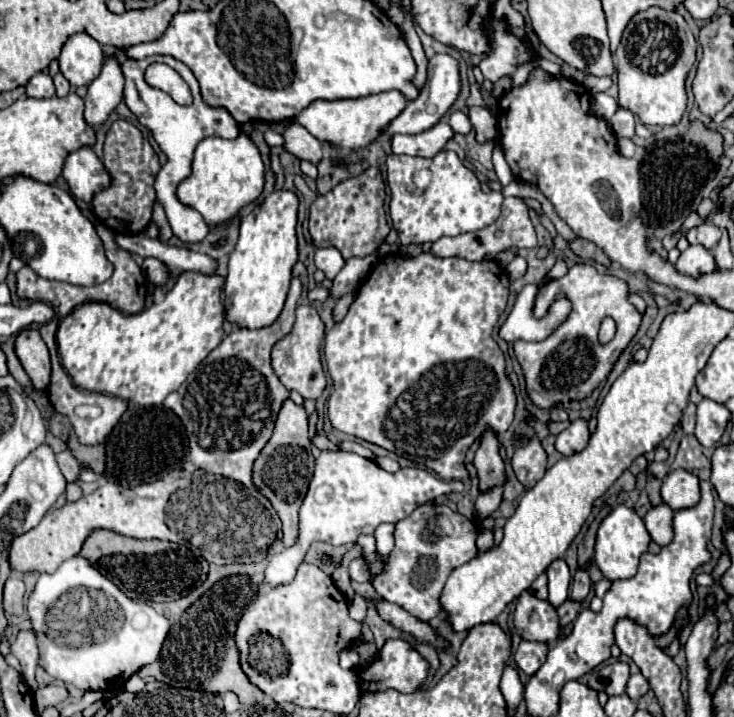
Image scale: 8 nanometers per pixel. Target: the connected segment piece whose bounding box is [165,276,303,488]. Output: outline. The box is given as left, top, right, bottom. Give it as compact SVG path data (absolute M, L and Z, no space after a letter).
M293 276L285 308L275 324L261 330L233 330L197 366L181 388L165 400L165 406L169 406L187 428L191 462L197 468L237 480L247 488L255 488L253 464L271 438L281 402L289 396L287 388L283 388L271 368L271 348L291 332L301 292L303 282L299 276Z

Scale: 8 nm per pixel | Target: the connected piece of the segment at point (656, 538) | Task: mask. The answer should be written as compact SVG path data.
M659 504L659 506L653 506L649 510L649 514L643 518L645 520L645 526L647 526L647 532L651 534L653 542L657 542L661 548L671 544L675 532L673 532L673 510L667 506L667 504Z

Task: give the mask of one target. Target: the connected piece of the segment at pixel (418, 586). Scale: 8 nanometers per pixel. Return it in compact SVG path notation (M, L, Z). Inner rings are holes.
M423 504L423 506L417 506L405 520L397 522L395 548L391 550L387 560L379 556L383 570L379 574L373 574L371 578L371 584L381 598L405 608L419 620L433 620L443 610L439 596L443 592L447 576L455 568L473 560L479 552L475 546L479 528L473 520L461 516L459 512L451 512L445 506L441 506L439 514L437 514L435 504ZM439 514L445 514L451 520L453 524L451 534L445 534L437 526Z

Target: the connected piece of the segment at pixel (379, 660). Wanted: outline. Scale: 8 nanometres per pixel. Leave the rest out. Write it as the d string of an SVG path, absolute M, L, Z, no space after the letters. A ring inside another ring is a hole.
M387 638L383 648L377 650L371 662L357 668L361 692L383 692L395 688L399 692L411 694L421 688L421 684L427 680L427 674L429 674L429 662L409 642L403 642L401 638Z

